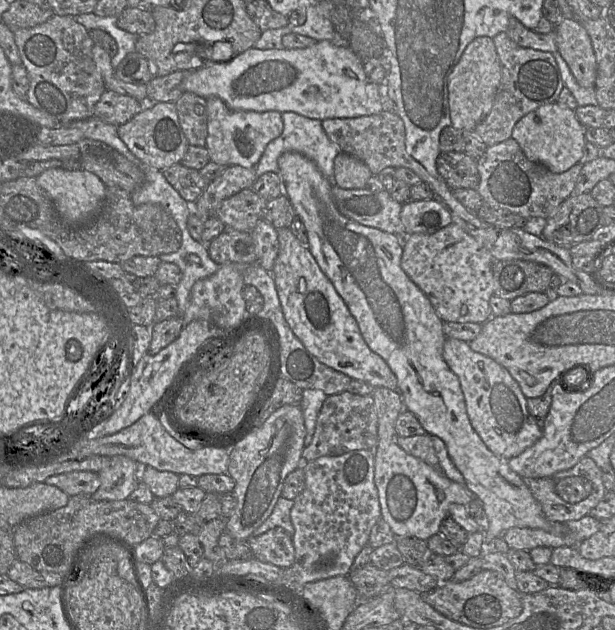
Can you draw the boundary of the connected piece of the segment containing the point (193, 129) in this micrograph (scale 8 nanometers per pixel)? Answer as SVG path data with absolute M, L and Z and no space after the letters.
M184 91L175 105L179 123L188 144L205 146L208 132L206 99Z

